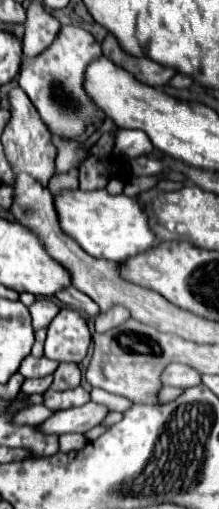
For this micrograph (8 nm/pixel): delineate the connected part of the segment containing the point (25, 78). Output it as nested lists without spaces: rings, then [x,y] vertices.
[[[62,25],[62,33],[56,35],[56,41],[52,41],[50,49],[44,49],[40,57],[32,57],[32,61],[24,59],[18,83],[54,135],[60,137],[82,135],[88,123],[104,121],[104,113],[94,105],[94,101],[86,95],[82,87],[88,63],[100,55],[102,55],[100,43],[88,31],[84,31],[78,25]]]

